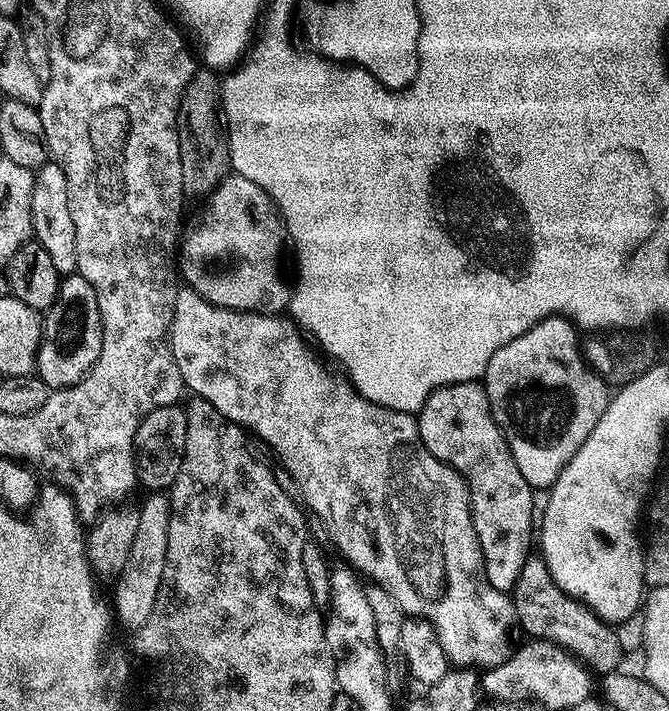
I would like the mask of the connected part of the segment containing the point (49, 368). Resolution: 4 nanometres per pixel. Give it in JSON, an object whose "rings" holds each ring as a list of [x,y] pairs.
{"rings":[[[79,274],[63,277],[55,302],[43,313],[42,323],[44,332],[40,336],[36,372],[52,390],[77,384],[94,366],[98,354],[102,354],[104,327],[94,286]]]}

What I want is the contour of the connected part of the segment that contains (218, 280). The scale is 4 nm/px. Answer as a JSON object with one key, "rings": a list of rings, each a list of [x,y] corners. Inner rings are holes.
{"rings":[[[230,174],[207,204],[204,221],[193,230],[180,252],[178,272],[183,283],[211,304],[224,308],[283,313],[290,304],[289,285],[280,281],[280,243],[285,243],[286,229],[270,194],[262,186]]]}

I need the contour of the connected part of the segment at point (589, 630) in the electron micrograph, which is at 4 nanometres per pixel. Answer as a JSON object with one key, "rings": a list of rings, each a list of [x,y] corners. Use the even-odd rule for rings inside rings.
{"rings":[[[530,558],[521,564],[521,568],[522,574],[518,574],[518,582],[512,585],[510,593],[516,611],[516,624],[524,627],[529,637],[551,640],[575,657],[581,665],[589,664],[599,674],[617,671],[624,660],[624,644],[616,633],[617,629],[605,624],[573,596],[567,596],[548,573],[543,559]]]}

